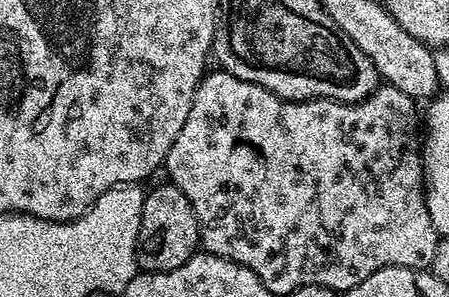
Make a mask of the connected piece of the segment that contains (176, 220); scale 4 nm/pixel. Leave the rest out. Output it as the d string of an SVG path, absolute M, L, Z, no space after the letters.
M162 181L146 194L137 238L137 265L142 272L179 269L179 265L198 254L200 241L195 209L191 209L191 201L175 184Z

